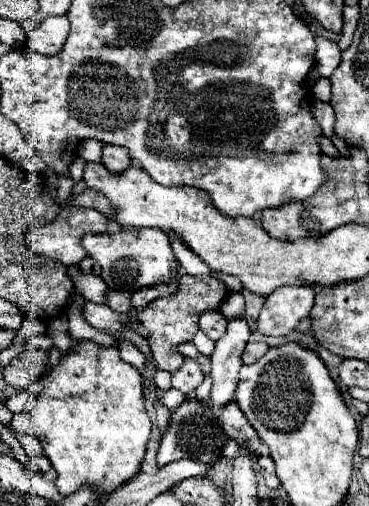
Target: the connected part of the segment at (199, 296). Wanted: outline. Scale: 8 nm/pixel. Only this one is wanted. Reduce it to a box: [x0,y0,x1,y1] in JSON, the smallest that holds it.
[137,276,227,370]

